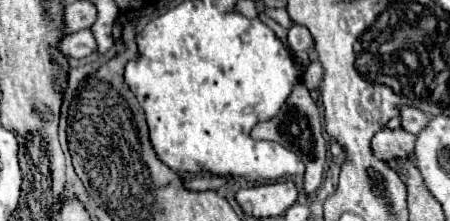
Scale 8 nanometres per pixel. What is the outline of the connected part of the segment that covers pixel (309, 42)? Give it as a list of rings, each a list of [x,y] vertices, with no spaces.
[[[293,24],[289,28],[289,46],[297,54],[297,58],[301,58],[303,62],[311,64],[311,56],[313,56],[313,36],[309,34],[309,30],[305,26]]]

